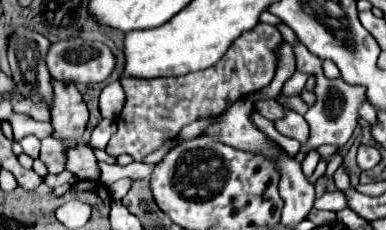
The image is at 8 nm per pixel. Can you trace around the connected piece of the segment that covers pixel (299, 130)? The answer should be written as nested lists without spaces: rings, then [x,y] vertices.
[[[283,106],[283,110],[285,110],[285,118],[275,120],[275,128],[277,128],[281,134],[296,139],[301,145],[305,144],[310,132],[306,120],[302,115],[293,112],[293,110],[287,108],[287,106]]]

